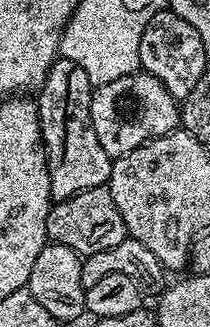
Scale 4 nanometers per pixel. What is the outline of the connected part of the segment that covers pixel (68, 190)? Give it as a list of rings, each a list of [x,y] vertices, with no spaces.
[[[63,57],[55,59],[44,84],[38,88],[36,108],[40,114],[40,132],[48,157],[53,200],[69,199],[86,189],[105,186],[112,172],[113,156],[102,149],[90,117],[93,90],[94,85],[86,69]]]

